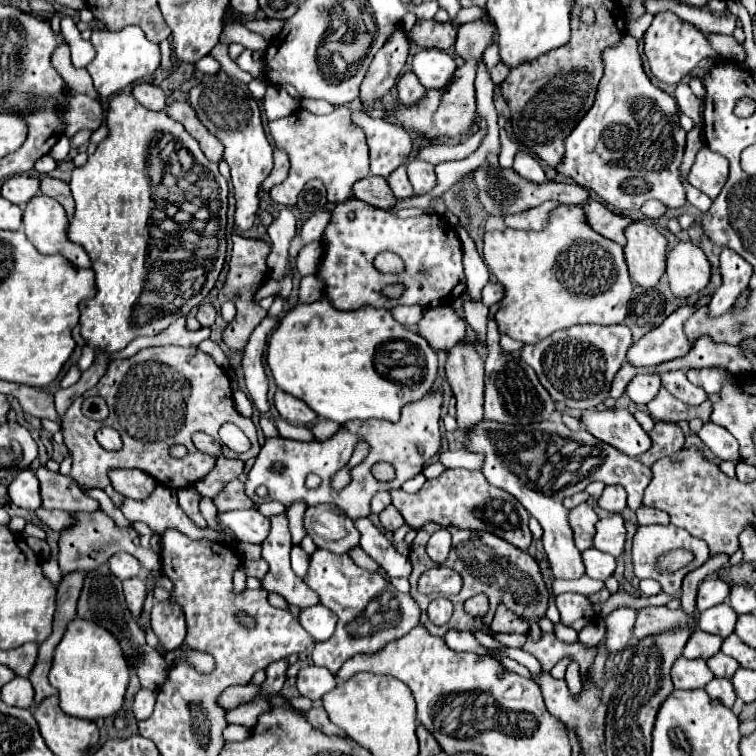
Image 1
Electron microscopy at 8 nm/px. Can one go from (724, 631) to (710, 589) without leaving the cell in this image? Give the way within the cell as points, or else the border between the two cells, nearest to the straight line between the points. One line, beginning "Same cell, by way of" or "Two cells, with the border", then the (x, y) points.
Two cells, with the border (698, 613), (706, 611), (706, 609), (710, 609), (710, 607), (715, 607), (716, 605), (727, 602)

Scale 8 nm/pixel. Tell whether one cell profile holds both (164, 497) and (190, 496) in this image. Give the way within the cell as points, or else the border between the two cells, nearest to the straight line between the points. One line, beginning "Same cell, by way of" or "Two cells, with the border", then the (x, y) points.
Two cells, with the border (177, 490), (177, 498), (180, 507), (186, 512), (186, 515), (188, 515), (188, 517), (196, 525), (198, 525), (198, 527), (204, 528), (207, 526)

